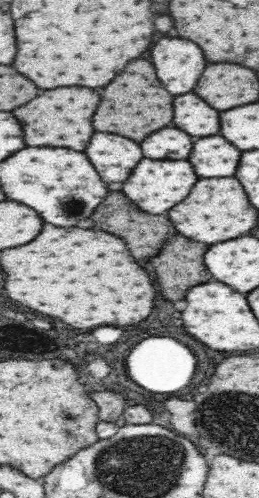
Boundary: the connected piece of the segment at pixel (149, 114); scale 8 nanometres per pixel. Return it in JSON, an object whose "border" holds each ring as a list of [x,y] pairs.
{"border":[[[132,60],[108,86],[100,92],[100,104],[92,116],[96,132],[120,134],[130,140],[142,142],[150,132],[164,128],[172,122],[172,96],[158,84],[154,66],[146,60]]]}

